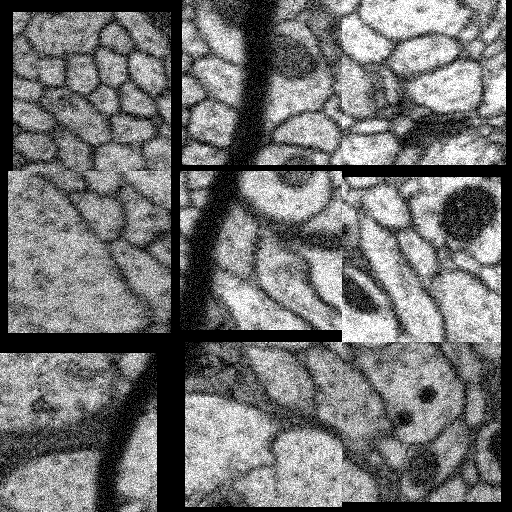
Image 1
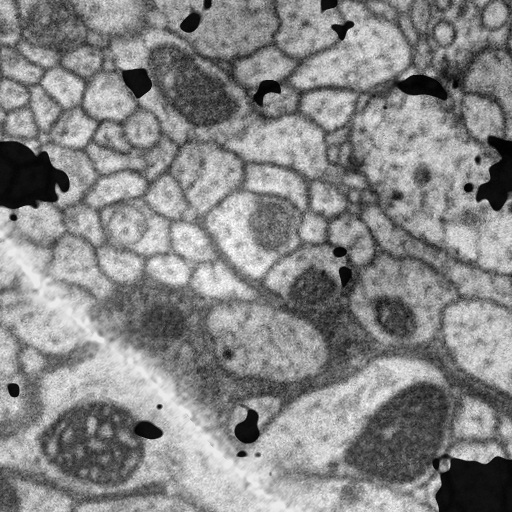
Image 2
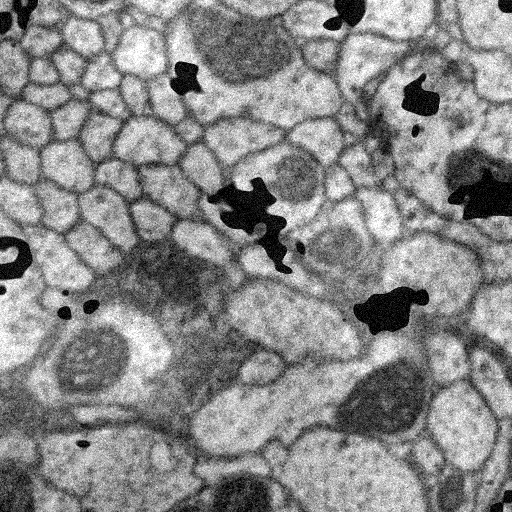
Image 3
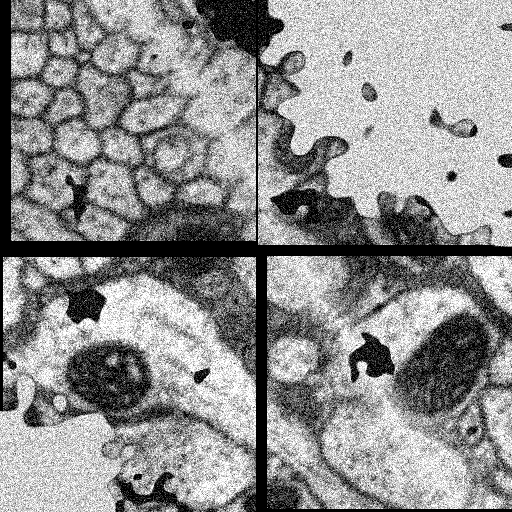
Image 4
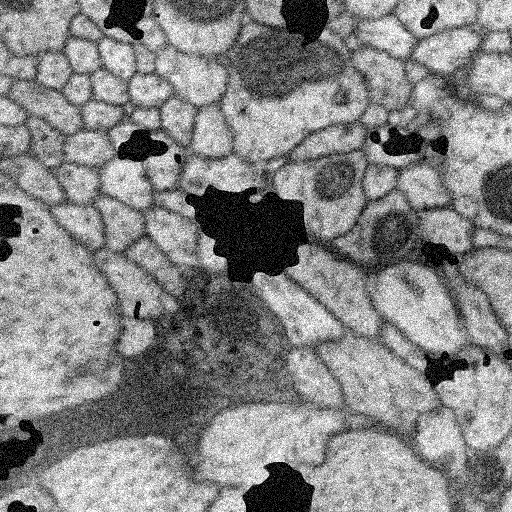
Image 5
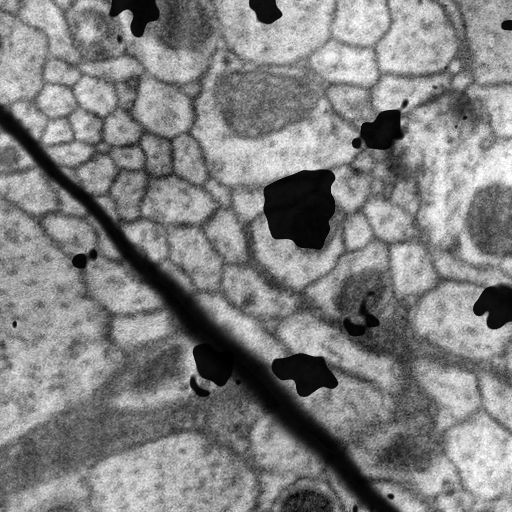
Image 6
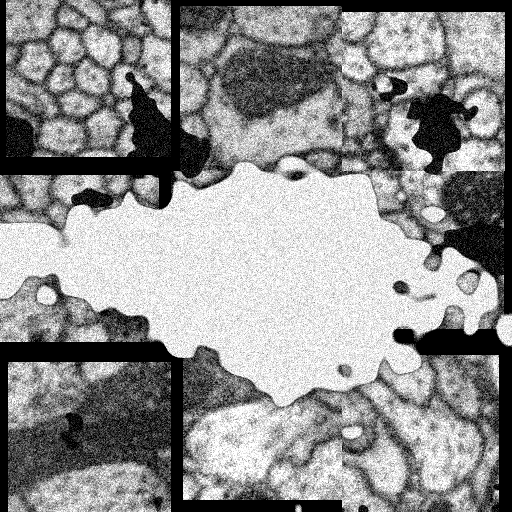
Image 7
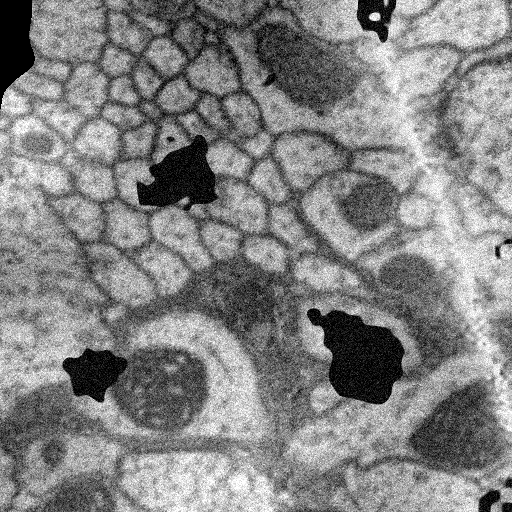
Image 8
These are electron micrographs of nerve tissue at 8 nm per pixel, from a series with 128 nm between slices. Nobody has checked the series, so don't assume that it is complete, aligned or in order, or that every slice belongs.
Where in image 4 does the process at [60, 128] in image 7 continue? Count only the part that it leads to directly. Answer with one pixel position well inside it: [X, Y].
[29, 98]

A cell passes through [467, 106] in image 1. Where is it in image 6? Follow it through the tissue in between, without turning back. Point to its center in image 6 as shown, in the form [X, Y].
[510, 116]

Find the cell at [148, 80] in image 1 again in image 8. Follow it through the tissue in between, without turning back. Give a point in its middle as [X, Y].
[169, 59]

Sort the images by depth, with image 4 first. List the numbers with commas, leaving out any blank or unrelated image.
4, 2, 8, 3, 6, 7, 5, 1

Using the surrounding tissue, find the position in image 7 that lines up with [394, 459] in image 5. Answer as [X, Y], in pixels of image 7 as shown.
[344, 491]

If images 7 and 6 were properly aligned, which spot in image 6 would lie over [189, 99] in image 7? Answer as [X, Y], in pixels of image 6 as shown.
[184, 127]

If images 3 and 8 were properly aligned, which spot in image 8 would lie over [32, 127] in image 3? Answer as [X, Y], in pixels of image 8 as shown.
[111, 148]

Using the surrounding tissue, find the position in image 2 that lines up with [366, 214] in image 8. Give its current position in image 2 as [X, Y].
[274, 234]

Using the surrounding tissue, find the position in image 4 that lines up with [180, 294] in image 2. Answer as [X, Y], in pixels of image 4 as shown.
[221, 224]

